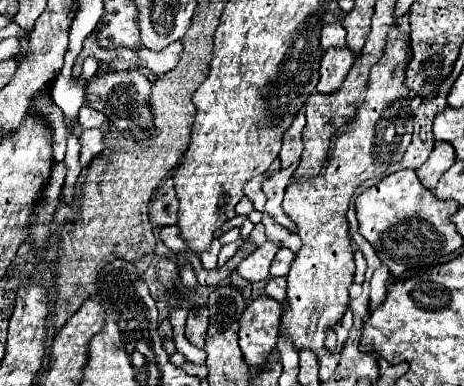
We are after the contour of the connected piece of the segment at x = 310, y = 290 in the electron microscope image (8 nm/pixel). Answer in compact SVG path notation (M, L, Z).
M395 26L391 28L389 38L383 58L371 68L363 106L357 108L353 122L339 128L331 138L325 168L315 180L289 184L285 192L283 210L297 224L297 236L303 246L295 254L295 262L287 276L287 310L283 310L281 316L281 336L291 340L299 352L311 350L313 354L319 354L325 346L327 330L343 318L343 312L347 312L349 286L355 274L347 208L355 188L399 162L411 142L411 98L409 90L403 86L407 56L405 34Z

